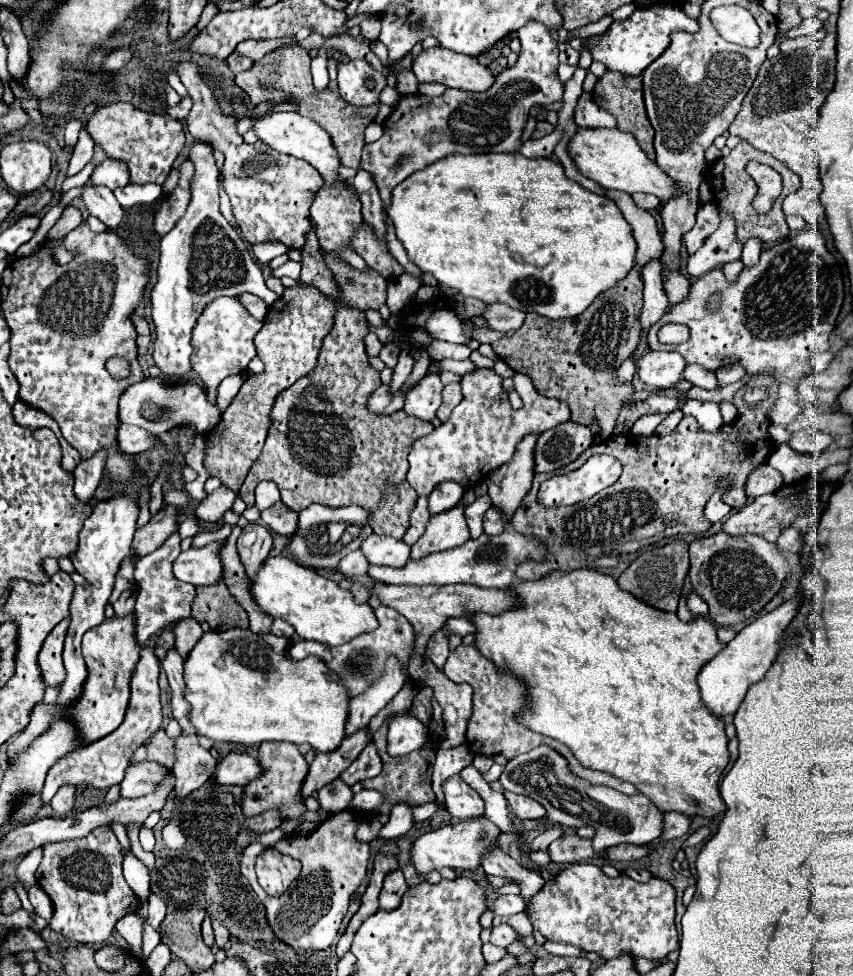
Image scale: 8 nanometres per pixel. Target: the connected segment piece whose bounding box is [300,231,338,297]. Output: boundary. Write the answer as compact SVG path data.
M308 231L304 235L304 239L306 239L304 247L300 249L300 255L302 255L302 275L300 275L300 279L304 283L316 285L318 289L322 289L322 293L326 293L330 297L338 297L338 287L332 279L330 269L322 261L322 253L320 253L314 231Z

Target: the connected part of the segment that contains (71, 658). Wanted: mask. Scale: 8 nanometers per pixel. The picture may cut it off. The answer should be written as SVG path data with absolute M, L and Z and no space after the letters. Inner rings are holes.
M120 493L108 501L98 501L92 515L86 519L86 523L80 531L80 545L78 545L78 551L72 555L72 563L74 563L76 573L86 577L86 581L90 585L86 588L76 585L74 599L70 605L72 621L70 621L70 629L68 629L66 643L64 643L64 655L62 655L64 667L66 667L66 679L62 683L58 705L68 705L82 691L82 683L86 679L86 665L84 665L84 659L80 653L80 641L88 629L92 629L104 621L104 605L108 603L108 597L112 595L118 567L120 567L122 559L132 551L132 539L136 533L138 515L140 515L138 501L126 493Z

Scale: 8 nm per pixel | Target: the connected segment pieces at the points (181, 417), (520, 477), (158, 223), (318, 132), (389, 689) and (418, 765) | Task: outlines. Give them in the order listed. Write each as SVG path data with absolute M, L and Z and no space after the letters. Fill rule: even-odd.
M144 379L144 381L138 381L134 385L130 385L122 397L120 397L120 421L122 423L130 423L130 425L138 425L138 427L144 427L146 431L150 431L152 435L158 435L158 433L164 433L172 427L178 427L178 425L190 425L190 427L196 427L196 431L200 433L206 433L208 429L212 429L218 421L220 421L220 409L216 403L210 403L206 399L206 393L200 385L196 383L178 383L178 385L170 385L170 383L164 383L162 379ZM146 401L152 401L160 407L160 417L158 417L158 425L156 427L150 427L150 419L146 419L142 415L142 407Z
M538 433L526 435L518 443L512 461L492 471L486 477L488 495L492 499L492 505L496 505L508 519L532 485L534 465L536 465L534 463L536 441L538 441Z
M184 161L180 167L182 175L180 175L180 183L176 187L174 193L168 195L168 199L162 203L160 213L154 213L154 229L156 233L160 233L162 237L178 223L180 217L184 217L188 205L190 205L190 197L192 197L192 177L196 173L194 163L192 161Z
M232 97L230 105L234 109L234 119L242 121L242 119L250 119L252 121L252 131L258 135L258 139L266 145L270 145L272 149L286 153L286 155L294 155L298 159L304 159L308 163L312 163L320 175L324 177L324 183L338 183L336 177L336 169L338 169L338 153L332 145L332 141L328 139L328 133L312 119L302 117L298 113L290 113L290 111L276 111L270 113L266 111L264 115L252 113L252 107L248 107L248 103L242 97Z
M388 661L386 677L380 677L380 681L376 681L376 687L372 685L368 693L350 699L346 737L354 735L360 729L366 729L372 717L376 717L378 711L382 711L392 701L392 697L402 689L402 685L404 685L404 675L400 665L396 665L396 661Z
M382 725L376 733L374 733L372 743L376 745L378 755L382 757L384 769L382 769L382 773L380 773L378 777L368 779L368 781L362 781L362 785L364 785L366 789L378 789L378 791L382 791L382 793L384 793L384 797L386 797L386 799L384 799L384 803L376 809L382 817L386 817L386 819L388 819L392 805L394 805L394 803L398 803L398 801L406 801L406 803L410 803L410 805L422 805L422 803L428 803L428 801L434 801L434 799L436 799L436 795L434 795L434 791L432 791L430 777L428 777L428 773L430 773L430 761L428 761L428 759L424 759L424 751L410 753L408 757L390 757L390 755L386 753L384 725Z

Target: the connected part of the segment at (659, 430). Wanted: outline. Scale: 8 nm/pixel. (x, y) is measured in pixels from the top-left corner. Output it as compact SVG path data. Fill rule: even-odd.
M680 409L673 411L662 423L660 423L660 425L658 425L658 427L656 427L654 433L656 433L656 435L668 435L668 433L678 425L682 418L683 413Z

